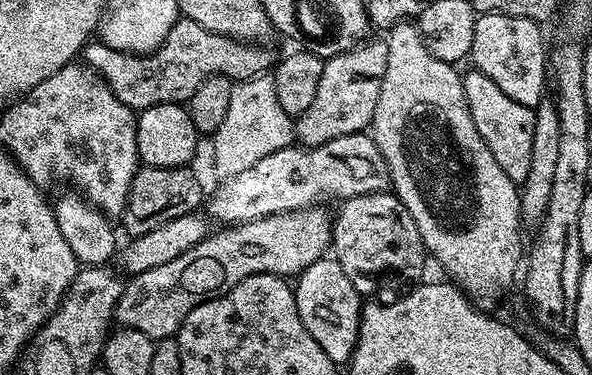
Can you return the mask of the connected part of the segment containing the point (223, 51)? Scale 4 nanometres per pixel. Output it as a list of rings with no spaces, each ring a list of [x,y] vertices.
[[[181,17],[161,46],[147,55],[131,55],[128,51],[109,49],[102,41],[92,41],[83,48],[81,59],[106,83],[117,101],[138,113],[158,103],[186,104],[197,85],[210,75],[224,75],[233,81],[262,76],[273,67],[273,58],[267,49],[263,45],[240,43],[221,33],[206,31],[197,21]]]

